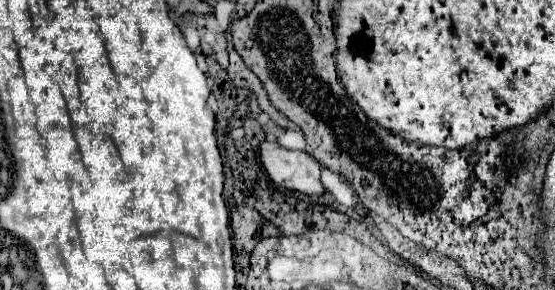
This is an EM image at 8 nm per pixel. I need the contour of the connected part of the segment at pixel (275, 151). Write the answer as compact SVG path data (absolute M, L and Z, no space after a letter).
M270 139L260 145L260 159L276 185L304 193L312 199L318 199L326 193L320 181L322 165L312 155L284 149L278 141Z

